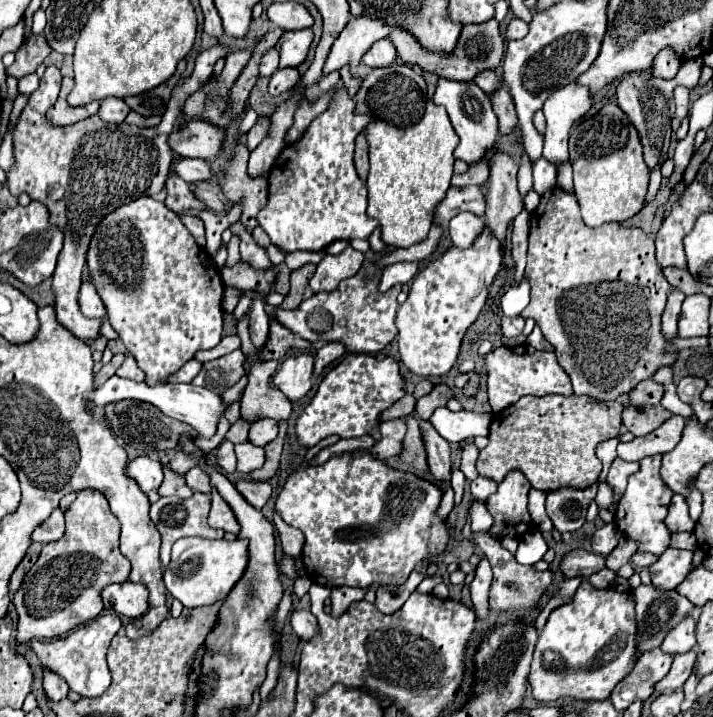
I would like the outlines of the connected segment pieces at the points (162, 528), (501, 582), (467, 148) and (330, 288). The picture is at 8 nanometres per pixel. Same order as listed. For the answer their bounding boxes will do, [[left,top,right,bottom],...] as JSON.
[[150,492,224,568],[462,524,554,614],[434,78,500,164],[310,246,364,294]]

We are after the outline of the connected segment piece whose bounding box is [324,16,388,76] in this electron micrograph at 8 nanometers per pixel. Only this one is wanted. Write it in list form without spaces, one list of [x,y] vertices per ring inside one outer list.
[[[350,18],[346,28],[340,32],[336,42],[332,44],[330,56],[324,64],[324,74],[340,70],[342,66],[350,66],[350,72],[358,76],[362,66],[362,56],[372,48],[374,42],[388,36],[388,26],[380,20],[372,18]]]

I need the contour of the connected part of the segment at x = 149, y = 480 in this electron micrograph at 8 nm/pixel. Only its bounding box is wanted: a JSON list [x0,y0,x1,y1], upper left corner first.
[126,456,164,492]

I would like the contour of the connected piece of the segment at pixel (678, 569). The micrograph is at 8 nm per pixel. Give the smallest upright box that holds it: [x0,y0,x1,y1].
[650,548,692,588]

